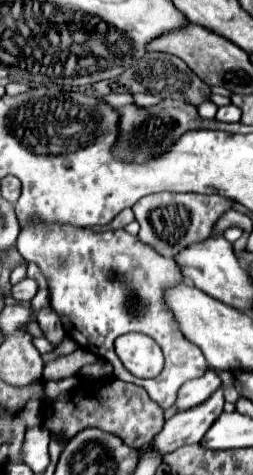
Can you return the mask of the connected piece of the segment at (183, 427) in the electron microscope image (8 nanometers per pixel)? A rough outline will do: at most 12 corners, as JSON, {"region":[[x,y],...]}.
{"region":[[222,386],[200,406],[166,420],[160,454],[200,440],[222,414]]}

